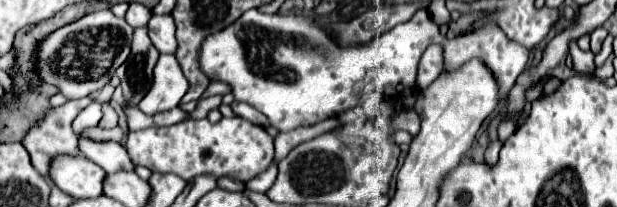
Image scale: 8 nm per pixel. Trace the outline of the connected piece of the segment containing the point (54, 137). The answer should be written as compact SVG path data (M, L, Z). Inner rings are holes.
M80 98L80 100L70 100L62 106L56 106L56 108L50 108L50 112L44 112L40 118L38 118L38 124L34 124L34 128L30 128L30 132L22 138L22 144L24 148L28 150L30 158L32 158L32 166L44 174L48 178L48 170L50 170L50 160L56 156L56 154L72 154L72 156L78 156L80 150L78 150L78 136L74 134L72 130L72 120L78 116L78 112L82 108L86 108L92 100L90 98Z

